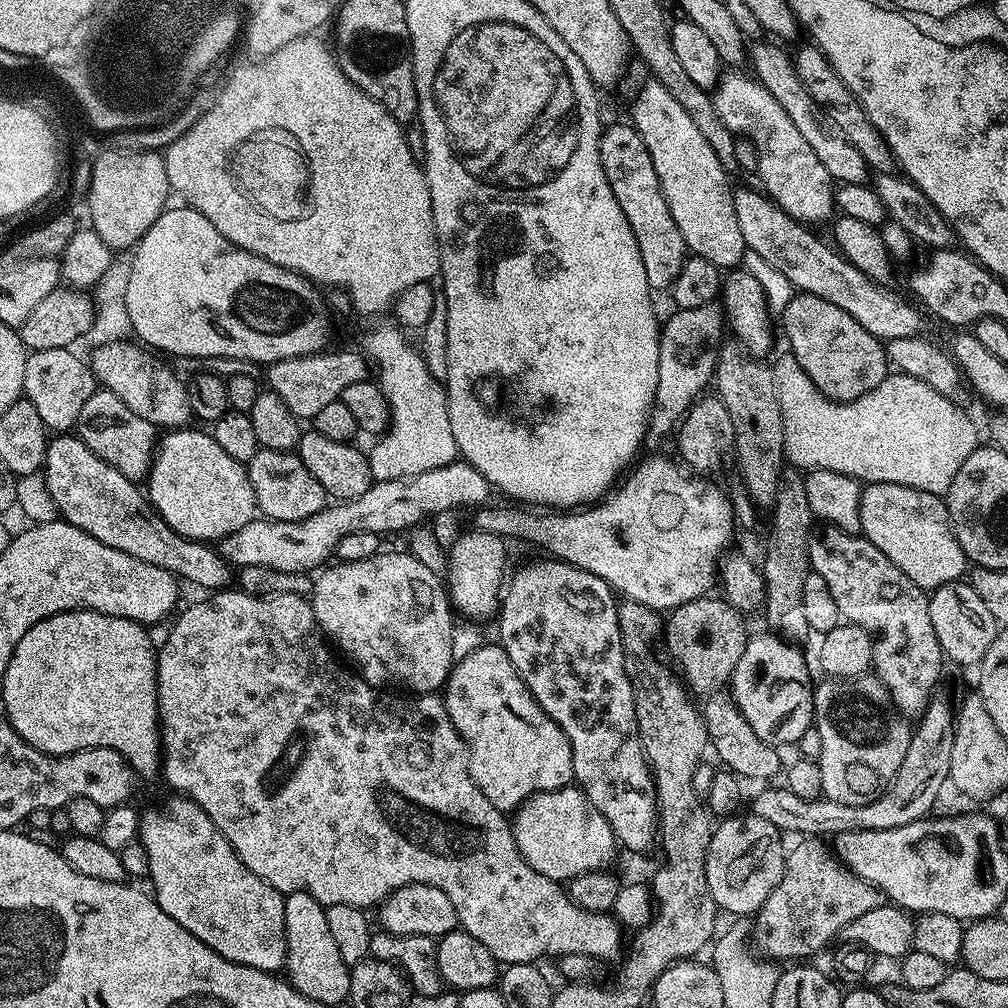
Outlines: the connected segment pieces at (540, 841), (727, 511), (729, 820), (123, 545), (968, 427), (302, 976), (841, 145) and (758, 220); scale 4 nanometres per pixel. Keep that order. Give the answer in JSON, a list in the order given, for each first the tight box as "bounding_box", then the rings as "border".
[{"bounding_box":[510,786,618,882],"border":[[[578,786],[534,794],[516,809],[510,823],[522,858],[526,858],[538,874],[557,882],[567,882],[587,872],[607,869],[618,849],[610,822],[598,814],[590,798],[586,798]]]},{"bounding_box":[471,456,734,614],"border":[[[656,456],[653,460],[644,461],[628,481],[625,479],[623,483],[615,489],[615,491],[611,494],[605,495],[602,502],[593,503],[591,506],[585,507],[583,510],[570,510],[564,513],[560,513],[556,510],[550,510],[544,514],[546,516],[539,516],[539,514],[536,513],[539,511],[527,510],[522,506],[512,506],[516,508],[492,508],[493,506],[481,506],[471,513],[471,527],[477,532],[489,532],[490,534],[503,536],[505,541],[508,542],[513,542],[512,540],[526,540],[530,544],[541,544],[541,546],[548,551],[545,553],[548,553],[551,557],[554,557],[557,560],[563,560],[565,564],[575,564],[576,567],[586,570],[598,578],[602,578],[602,582],[609,584],[609,586],[612,587],[613,593],[619,594],[624,600],[633,600],[642,606],[652,608],[656,612],[664,614],[671,609],[682,606],[686,602],[699,600],[700,597],[709,595],[709,593],[713,591],[711,589],[712,584],[714,588],[714,585],[717,583],[718,569],[721,567],[722,561],[725,559],[726,553],[729,551],[727,548],[732,548],[734,544],[734,521],[732,515],[732,504],[729,497],[725,495],[723,491],[720,493],[714,485],[707,484],[707,482],[704,481],[704,478],[697,478],[692,474],[687,474],[688,476],[680,476],[681,465],[677,463],[675,459],[673,460],[674,461],[667,460],[664,456]]]},{"bounding_box":[704,814,786,917],"border":[[[751,814],[729,816],[713,827],[704,865],[717,909],[725,908],[732,916],[751,917],[759,912],[784,873],[786,844],[784,848],[780,840],[782,834],[774,825]]]},{"bounding_box":[42,434,233,590],"border":[[[56,434],[49,439],[48,452],[44,456],[42,475],[52,501],[56,503],[56,511],[67,524],[78,526],[78,530],[86,530],[90,538],[98,538],[106,546],[114,546],[114,550],[122,550],[122,554],[130,554],[130,558],[138,558],[138,562],[150,562],[150,566],[158,566],[172,573],[181,581],[189,580],[200,588],[207,590],[224,590],[232,580],[233,569],[227,560],[220,555],[215,547],[199,540],[188,540],[178,535],[164,519],[156,513],[155,508],[148,502],[147,495],[138,489],[137,481],[126,478],[114,470],[94,450],[90,450],[75,434]]]},{"bounding_box":[772,350,978,497],"border":[[[784,350],[777,358],[772,373],[784,431],[784,459],[793,469],[825,468],[846,474],[864,484],[910,486],[914,490],[943,497],[950,482],[954,482],[954,474],[962,470],[962,462],[966,462],[966,458],[970,458],[978,446],[976,428],[971,418],[964,413],[965,409],[950,402],[950,398],[942,398],[938,390],[930,390],[926,382],[913,376],[890,374],[882,383],[874,386],[874,390],[862,394],[862,398],[839,402],[827,400],[822,395],[814,382],[810,382],[807,374],[800,369],[798,358],[794,358],[790,350]]]},{"bounding_box":[284,892,352,1006],"border":[[[289,892],[285,895],[284,913],[288,947],[286,979],[306,998],[322,1002],[325,1006],[332,1006],[348,1000],[352,974],[350,965],[342,962],[342,954],[338,954],[338,946],[330,934],[324,910],[325,905],[319,904],[314,897],[305,892]]]},{"bounding_box":[746,38,870,184],"border":[[[764,38],[747,45],[746,60],[747,63],[752,63],[751,71],[754,73],[755,79],[759,80],[762,86],[766,86],[766,90],[770,90],[770,94],[774,94],[778,106],[782,106],[782,110],[786,110],[790,122],[794,122],[795,128],[802,134],[803,140],[810,145],[810,150],[814,150],[818,162],[822,162],[822,166],[826,166],[833,181],[840,184],[865,183],[869,179],[867,176],[870,176],[870,169],[862,158],[862,154],[858,154],[858,150],[854,150],[854,146],[850,146],[850,142],[846,142],[843,136],[829,127],[820,109],[816,107],[816,103],[806,94],[806,88],[798,82],[796,67],[790,59],[789,53],[787,56],[779,47],[783,48],[779,43],[769,42]]]},{"bounding_box":[732,187,925,342],"border":[[[737,187],[732,193],[734,202],[734,214],[738,217],[738,226],[742,230],[745,249],[755,259],[765,259],[770,266],[774,266],[779,273],[784,274],[790,280],[797,293],[805,292],[811,296],[822,298],[838,310],[846,310],[862,330],[874,334],[882,342],[893,340],[894,338],[910,338],[911,336],[919,337],[924,328],[925,315],[913,304],[907,304],[902,297],[896,292],[891,292],[891,287],[874,282],[858,270],[850,261],[844,259],[835,247],[827,239],[819,240],[812,232],[807,232],[805,225],[796,220],[793,216],[787,216],[781,208],[772,200],[768,199],[763,191],[755,192],[752,188]]]}]

